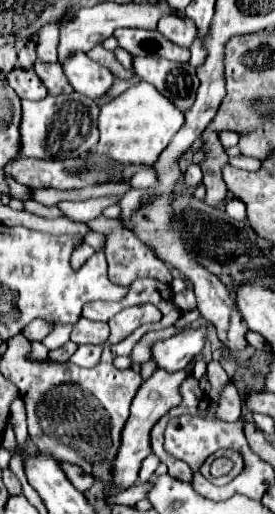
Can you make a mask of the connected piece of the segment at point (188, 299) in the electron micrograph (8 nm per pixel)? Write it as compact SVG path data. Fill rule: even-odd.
M187 287L185 291L174 293L172 299L173 303L179 305L181 311L191 311L191 307L195 307L195 294L191 287Z

